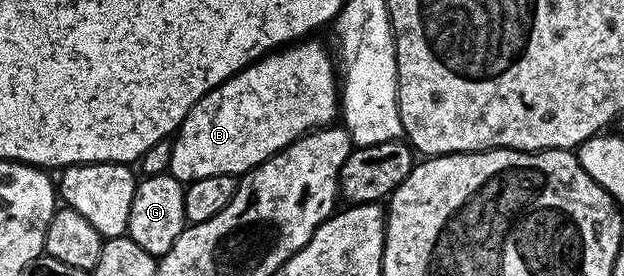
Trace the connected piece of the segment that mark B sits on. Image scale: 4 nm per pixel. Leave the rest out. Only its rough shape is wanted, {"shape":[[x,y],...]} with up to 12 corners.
{"shape":[[321,43],[264,54],[197,100],[171,142],[184,184],[242,176],[332,125]]}

